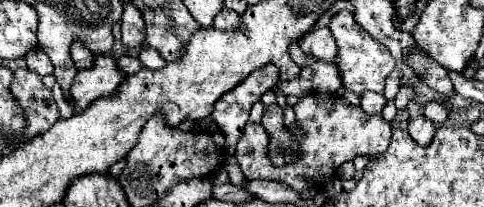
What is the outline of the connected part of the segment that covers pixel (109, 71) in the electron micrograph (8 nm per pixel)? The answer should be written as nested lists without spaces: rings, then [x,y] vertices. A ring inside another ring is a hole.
[[[94,55],[94,65],[80,69],[72,83],[72,97],[76,99],[76,111],[82,111],[98,97],[108,97],[116,91],[126,73],[118,67],[110,55]]]

